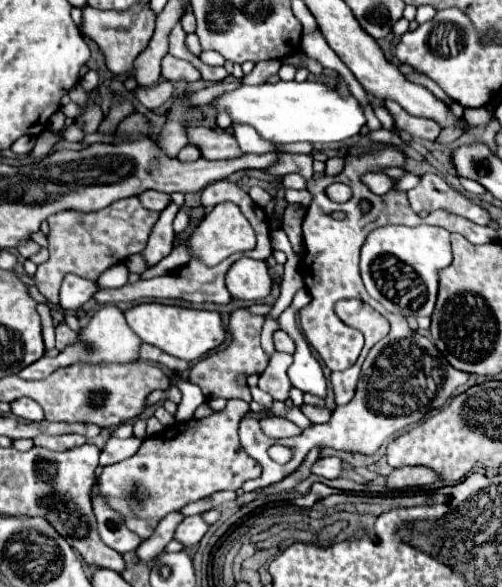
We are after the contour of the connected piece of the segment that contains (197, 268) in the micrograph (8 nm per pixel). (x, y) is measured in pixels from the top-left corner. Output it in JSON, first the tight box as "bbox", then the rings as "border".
{"bbox":[96,253,239,304],"border":[[[239,253],[231,255],[216,266],[206,266],[204,262],[198,262],[196,258],[190,260],[184,268],[174,270],[166,276],[156,276],[150,280],[138,280],[136,284],[126,284],[122,288],[106,288],[96,292],[96,300],[100,304],[118,304],[118,302],[134,302],[140,298],[178,298],[178,300],[186,300],[186,302],[194,302],[194,304],[228,304],[232,300],[230,292],[224,286],[224,276],[228,272],[228,268],[239,259]]]}

